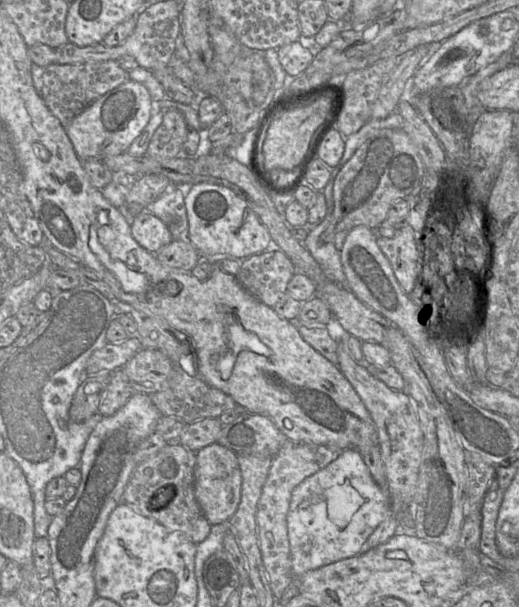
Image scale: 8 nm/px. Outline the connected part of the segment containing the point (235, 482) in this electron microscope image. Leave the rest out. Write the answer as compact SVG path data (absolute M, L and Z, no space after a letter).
M213 443L196 452L194 494L198 505L211 525L227 523L236 512L241 499L242 475L237 454Z

